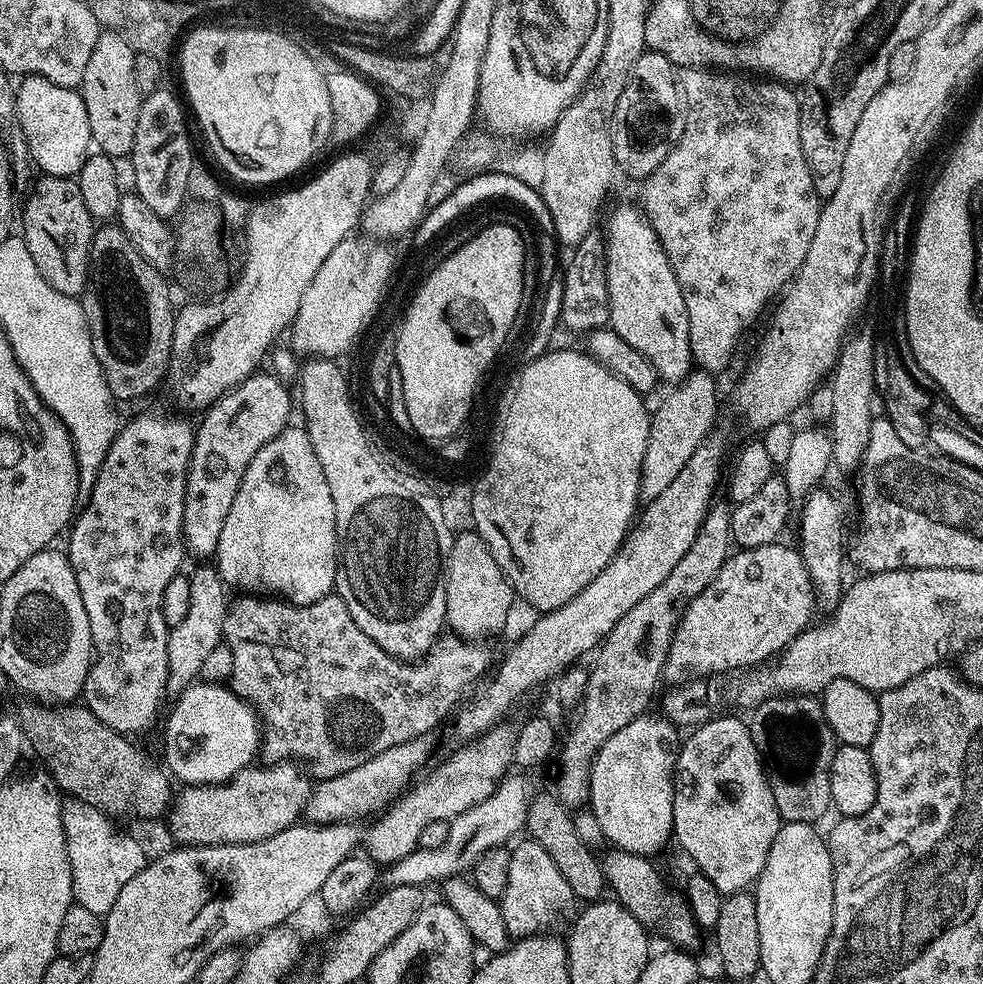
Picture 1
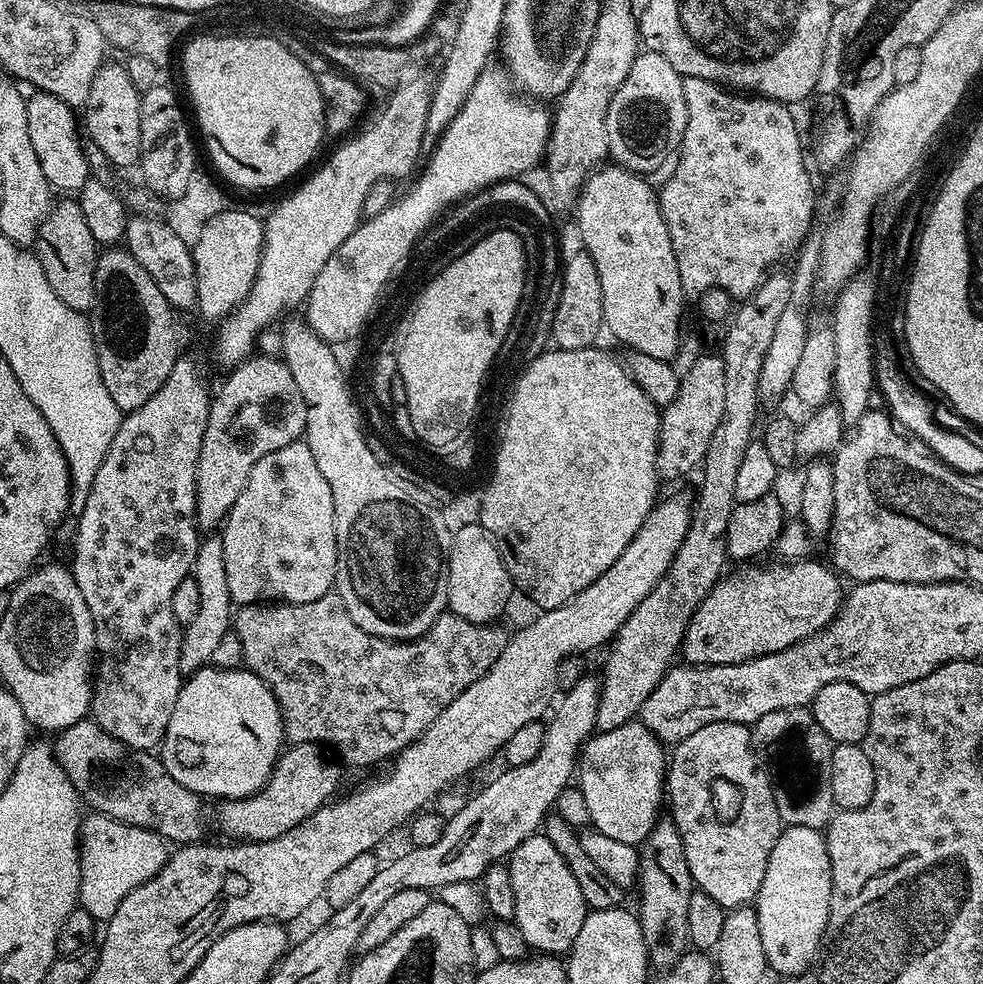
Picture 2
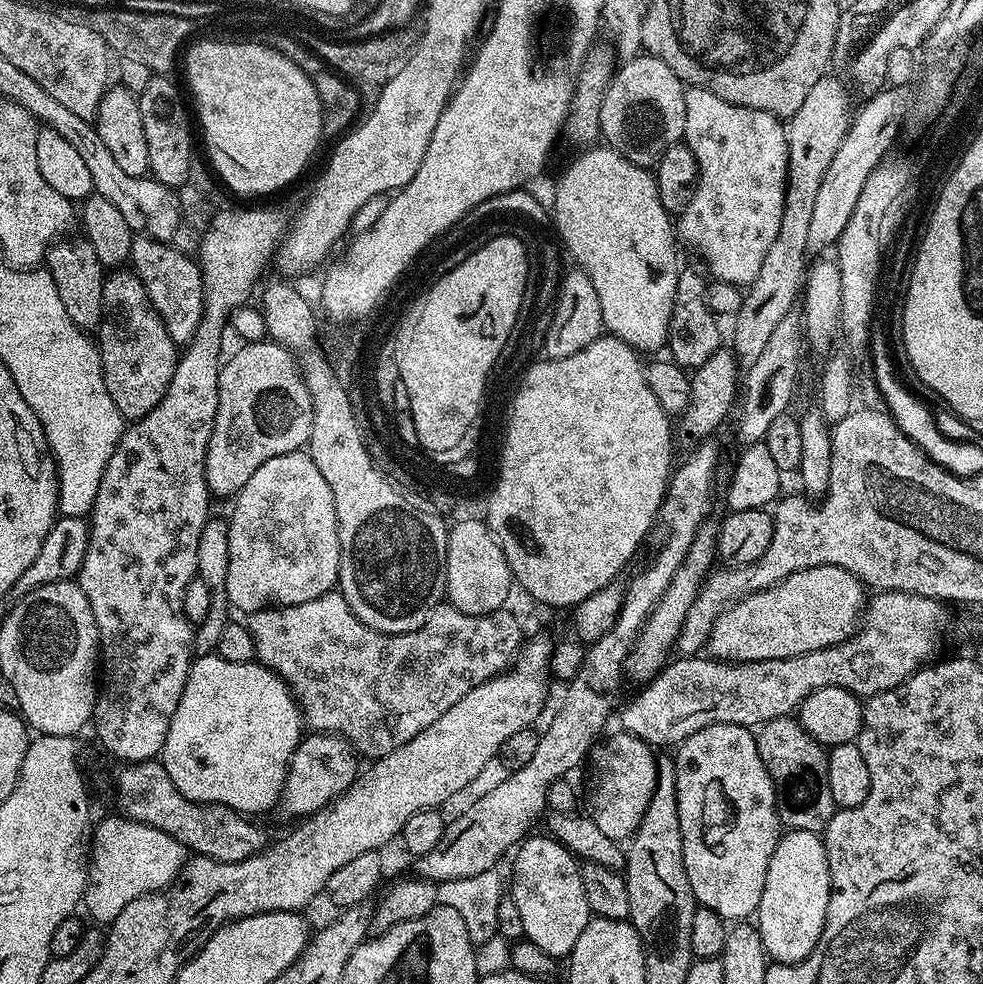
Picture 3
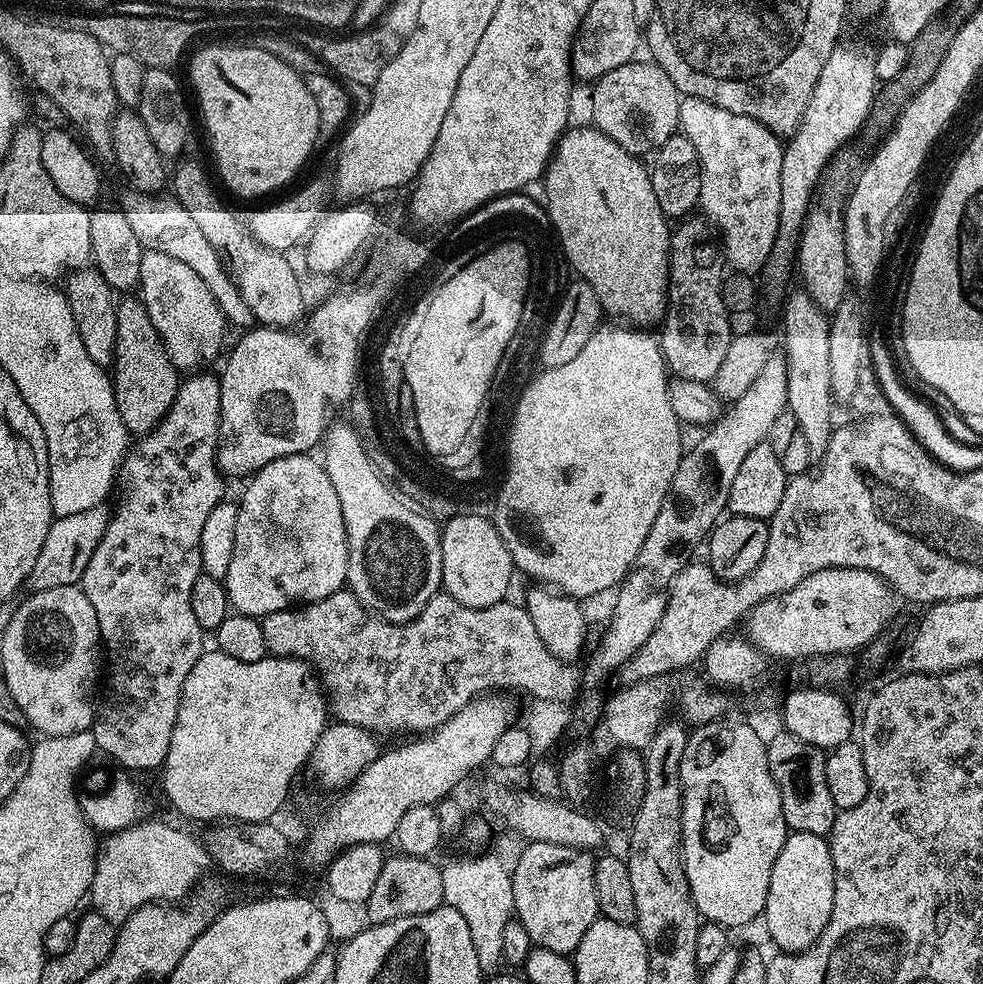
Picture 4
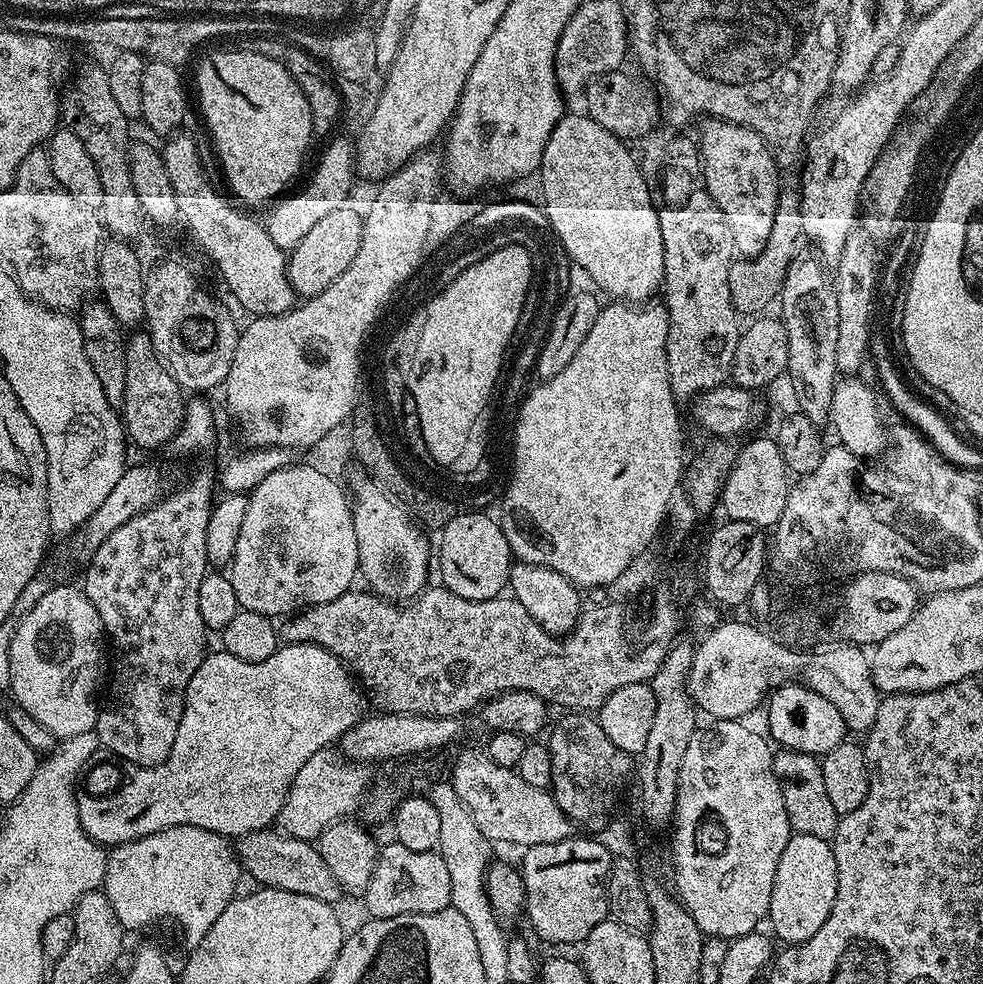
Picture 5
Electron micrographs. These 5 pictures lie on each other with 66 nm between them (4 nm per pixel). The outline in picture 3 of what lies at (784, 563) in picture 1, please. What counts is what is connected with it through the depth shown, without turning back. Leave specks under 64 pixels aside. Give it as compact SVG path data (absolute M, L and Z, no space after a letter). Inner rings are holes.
M823 564L798 570L780 584L729 604L708 635L706 652L721 662L781 660L843 644L856 632L866 608L866 585L850 570Z

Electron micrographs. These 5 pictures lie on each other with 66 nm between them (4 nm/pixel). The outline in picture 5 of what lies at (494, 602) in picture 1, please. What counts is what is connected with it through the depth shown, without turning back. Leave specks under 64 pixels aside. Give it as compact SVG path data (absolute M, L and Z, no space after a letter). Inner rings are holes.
M484 510L460 513L439 534L438 564L440 560L443 587L467 600L489 600L505 591L514 557L499 521L487 518Z

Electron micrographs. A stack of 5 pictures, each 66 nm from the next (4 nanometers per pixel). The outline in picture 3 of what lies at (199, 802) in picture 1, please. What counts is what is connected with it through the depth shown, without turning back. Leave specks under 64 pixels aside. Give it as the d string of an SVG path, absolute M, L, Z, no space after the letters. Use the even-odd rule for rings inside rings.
M312 732L305 735L288 765L288 777L284 779L279 807L284 807L292 816L300 816L296 818L307 818L318 809L326 807L356 781L356 760L358 761L356 749L343 736L330 732Z

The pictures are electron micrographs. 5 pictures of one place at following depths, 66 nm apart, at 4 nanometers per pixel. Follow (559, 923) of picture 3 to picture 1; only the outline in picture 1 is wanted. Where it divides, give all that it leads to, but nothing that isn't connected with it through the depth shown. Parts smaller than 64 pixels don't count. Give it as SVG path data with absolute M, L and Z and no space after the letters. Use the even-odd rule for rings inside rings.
M524 838L520 842L517 848L511 849L510 875L506 877L506 890L498 900L506 930L512 938L534 936L551 929L548 927L559 918L560 911L574 900L566 878L562 878L562 870L554 866L554 858L536 840Z

